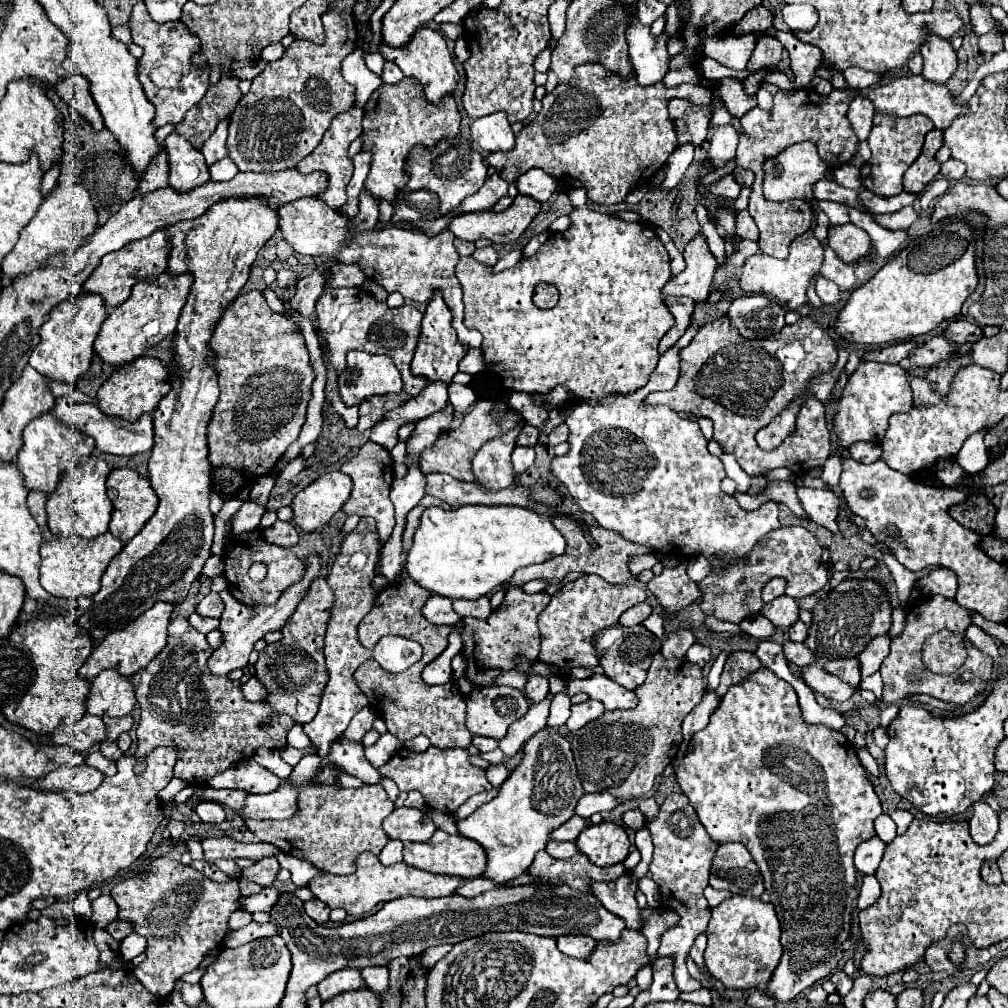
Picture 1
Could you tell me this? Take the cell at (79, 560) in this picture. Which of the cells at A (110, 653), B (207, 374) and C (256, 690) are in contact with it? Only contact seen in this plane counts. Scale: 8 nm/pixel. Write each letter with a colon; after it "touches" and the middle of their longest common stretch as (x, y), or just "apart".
A: apart
B: touches (105, 569)
C: apart

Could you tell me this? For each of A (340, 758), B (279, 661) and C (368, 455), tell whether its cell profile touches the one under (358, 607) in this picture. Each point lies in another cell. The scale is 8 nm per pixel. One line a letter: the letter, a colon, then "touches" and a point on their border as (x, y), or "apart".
A: touches (332, 746)
B: touches (323, 649)
C: touches (375, 527)

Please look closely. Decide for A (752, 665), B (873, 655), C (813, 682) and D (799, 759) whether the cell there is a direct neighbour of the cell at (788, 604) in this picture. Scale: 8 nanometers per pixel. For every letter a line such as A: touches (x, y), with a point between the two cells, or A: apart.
A: apart
B: apart
C: apart
D: apart

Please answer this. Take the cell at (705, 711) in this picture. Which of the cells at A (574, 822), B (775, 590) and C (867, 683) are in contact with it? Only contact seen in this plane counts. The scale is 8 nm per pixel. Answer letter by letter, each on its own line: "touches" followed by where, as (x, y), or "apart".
A: apart
B: apart
C: apart

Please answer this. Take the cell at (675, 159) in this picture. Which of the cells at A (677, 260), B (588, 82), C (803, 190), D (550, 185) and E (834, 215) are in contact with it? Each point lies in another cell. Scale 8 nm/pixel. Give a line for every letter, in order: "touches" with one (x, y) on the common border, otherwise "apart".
A: apart
B: touches (668, 157)
C: apart
D: apart
E: apart

